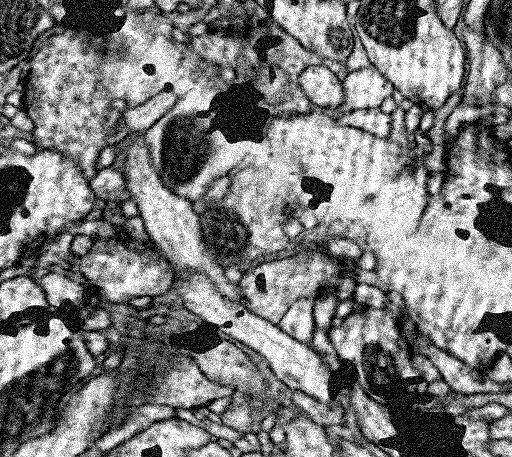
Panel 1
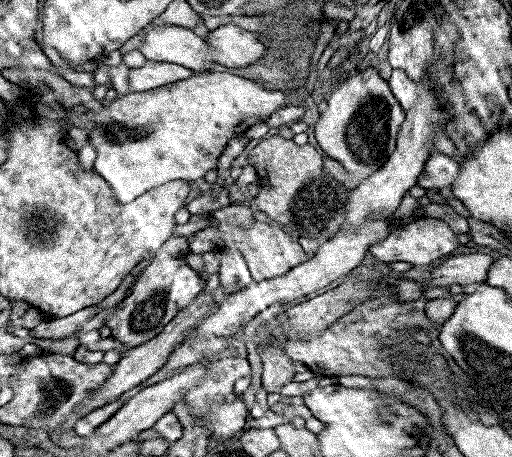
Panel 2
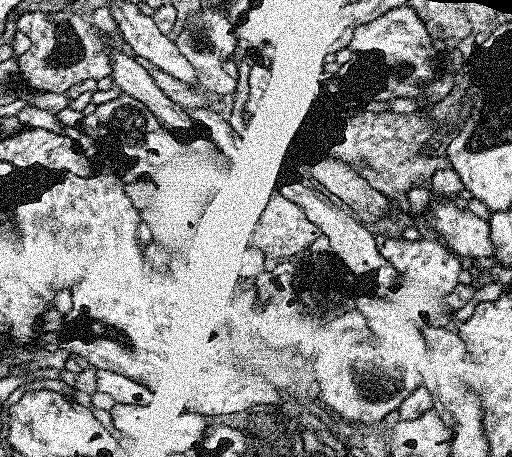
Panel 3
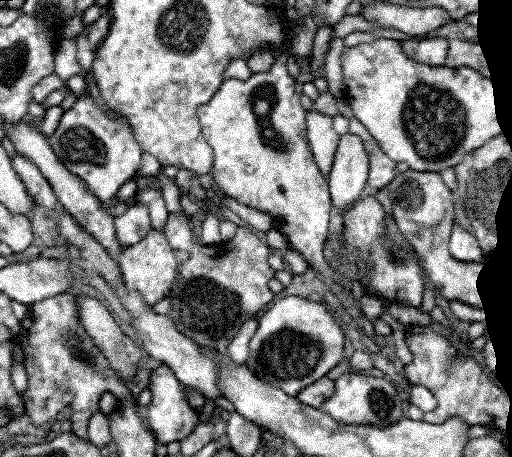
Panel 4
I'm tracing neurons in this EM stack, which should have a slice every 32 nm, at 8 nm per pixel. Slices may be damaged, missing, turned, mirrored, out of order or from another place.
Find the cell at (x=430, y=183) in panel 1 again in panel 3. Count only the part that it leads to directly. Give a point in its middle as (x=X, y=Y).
(x=63, y=302)

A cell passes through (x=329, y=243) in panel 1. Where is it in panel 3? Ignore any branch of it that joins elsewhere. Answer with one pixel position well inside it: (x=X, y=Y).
(x=158, y=255)

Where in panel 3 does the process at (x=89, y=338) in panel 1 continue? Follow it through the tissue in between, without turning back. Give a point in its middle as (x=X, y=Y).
(x=447, y=182)

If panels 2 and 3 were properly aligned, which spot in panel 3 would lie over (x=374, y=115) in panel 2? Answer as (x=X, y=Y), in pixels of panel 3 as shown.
(x=384, y=380)

